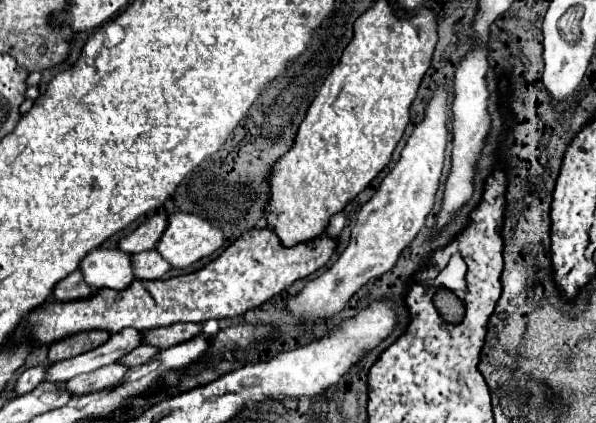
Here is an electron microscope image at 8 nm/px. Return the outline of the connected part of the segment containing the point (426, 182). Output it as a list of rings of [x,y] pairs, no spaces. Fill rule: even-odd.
[[[437,85],[431,101],[425,107],[423,121],[407,139],[407,145],[403,147],[401,159],[397,161],[395,169],[389,171],[389,175],[381,181],[377,193],[359,209],[347,249],[339,255],[335,265],[331,265],[323,275],[311,279],[297,297],[289,299],[287,309],[311,321],[333,317],[347,305],[347,301],[359,287],[363,287],[369,279],[383,275],[397,263],[399,253],[425,225],[425,219],[435,203],[447,145],[447,105],[447,87]]]

